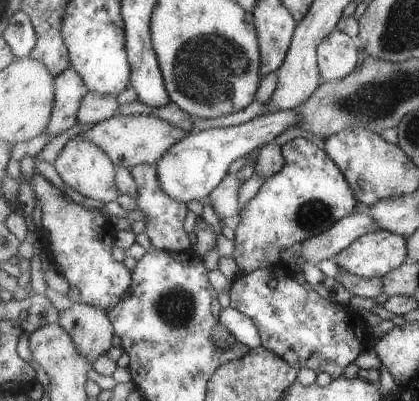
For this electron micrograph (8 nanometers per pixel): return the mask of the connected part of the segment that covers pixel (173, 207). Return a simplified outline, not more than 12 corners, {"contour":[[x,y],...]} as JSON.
{"contour":[[155,164],[130,171],[152,246],[192,250],[187,204],[163,191]]}

